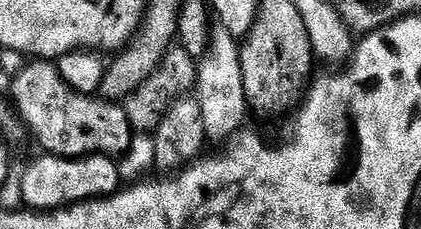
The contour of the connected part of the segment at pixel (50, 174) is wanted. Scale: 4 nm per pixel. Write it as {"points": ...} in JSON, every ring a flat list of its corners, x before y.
{"points":[[53,152,41,155,22,174,22,198,27,207,34,212,60,210,67,206,75,206,78,202,88,202,92,198,109,198,117,194,123,176,118,171,119,163,113,157,104,154,87,154,85,158,60,158]]}

